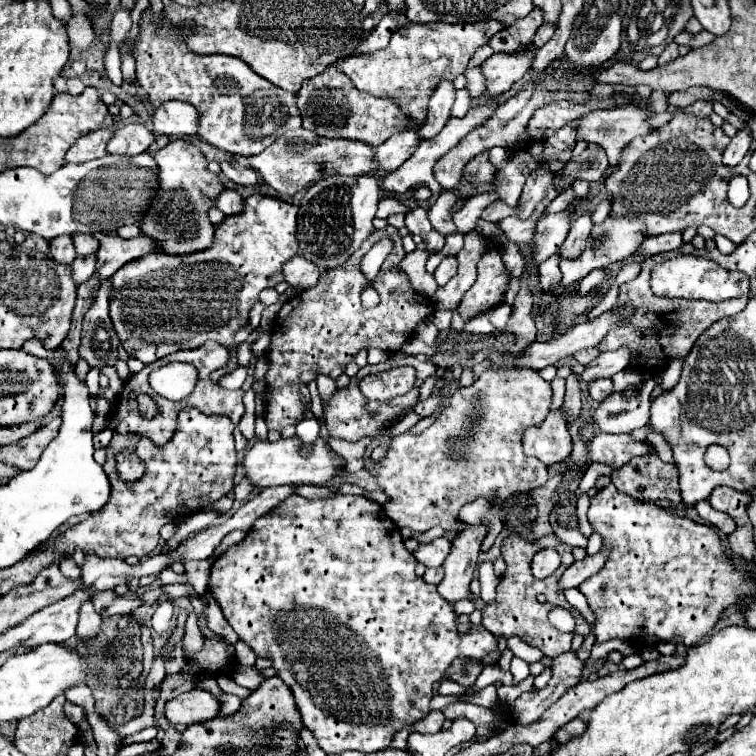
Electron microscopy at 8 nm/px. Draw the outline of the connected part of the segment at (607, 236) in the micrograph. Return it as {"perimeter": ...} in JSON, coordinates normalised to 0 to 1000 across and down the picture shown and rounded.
{"perimeter":[[[803,287],[798,292],[798,298],[790,298],[784,303],[784,308],[779,311],[776,327],[769,335],[769,340],[761,340],[761,343],[739,340],[739,353],[742,353],[742,361],[745,361],[745,377],[753,377],[758,372],[771,369],[779,358],[784,358],[790,353],[803,353],[803,351],[808,351],[813,345],[824,345],[824,343],[835,340],[840,335],[840,329],[848,324],[851,316],[853,316],[853,308],[851,308],[848,292],[827,292],[827,290]]]}

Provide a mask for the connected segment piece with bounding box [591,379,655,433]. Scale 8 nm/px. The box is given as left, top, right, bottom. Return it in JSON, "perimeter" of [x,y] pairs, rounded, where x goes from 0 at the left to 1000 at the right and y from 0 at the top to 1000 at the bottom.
{"perimeter":[[[858,501],[851,509],[851,517],[840,525],[827,525],[821,520],[808,520],[784,546],[784,560],[803,573],[835,573],[858,560],[858,536],[861,517],[866,504]]]}

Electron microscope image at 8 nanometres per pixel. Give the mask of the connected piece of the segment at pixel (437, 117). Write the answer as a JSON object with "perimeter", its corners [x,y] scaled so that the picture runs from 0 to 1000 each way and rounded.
{"perimeter":[[[583,107],[575,118],[575,123],[570,126],[567,134],[567,149],[565,157],[557,168],[557,184],[567,184],[575,181],[586,165],[591,163],[591,157],[597,155],[597,142],[602,134],[602,115],[599,107]]]}

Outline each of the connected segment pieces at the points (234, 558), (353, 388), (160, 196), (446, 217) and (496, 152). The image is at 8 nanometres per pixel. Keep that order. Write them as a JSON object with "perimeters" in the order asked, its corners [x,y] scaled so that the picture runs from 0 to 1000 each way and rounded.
{"perimeters":[[[[446,652],[440,660],[403,660],[398,655],[385,655],[377,663],[377,679],[366,673],[343,684],[319,718],[303,724],[292,737],[287,737],[287,742],[279,750],[276,784],[290,798],[298,819],[316,840],[316,845],[327,851],[340,864],[340,869],[351,869],[351,872],[356,869],[361,874],[366,893],[380,903],[380,909],[390,919],[393,935],[401,948],[401,959],[417,972],[422,988],[430,996],[454,996],[454,993],[496,996],[504,991],[515,991],[520,972],[525,967],[541,959],[549,959],[570,940],[567,927],[573,925],[570,919],[573,903],[589,893],[591,882],[602,869],[634,874],[636,880],[642,877],[655,880],[649,874],[660,866],[657,845],[642,829],[623,829],[623,835],[615,843],[604,837],[604,827],[602,827],[604,811],[599,808],[599,803],[594,803],[594,798],[586,795],[575,774],[567,774],[560,763],[549,761],[549,750],[552,750],[552,739],[536,726],[528,697],[520,694],[520,689],[515,689],[509,679],[504,679],[501,665],[488,663],[485,657],[478,657],[478,655],[451,655],[451,652]]],[[[536,472],[533,478],[525,478],[528,483],[546,483],[549,491],[552,491],[552,512],[546,512],[538,522],[533,525],[522,525],[520,530],[488,530],[483,528],[478,520],[475,520],[475,507],[478,504],[478,496],[472,496],[463,501],[462,509],[456,515],[446,515],[446,520],[433,530],[427,533],[427,552],[430,552],[430,560],[433,560],[433,567],[435,567],[435,575],[443,578],[443,581],[456,581],[462,586],[472,586],[475,581],[480,578],[491,578],[501,586],[509,586],[515,589],[515,581],[517,581],[517,565],[520,560],[538,544],[544,544],[552,530],[554,530],[554,512],[560,509],[560,504],[570,496],[575,496],[575,483],[570,478],[552,478],[549,472]]],[[[229,184],[221,194],[205,202],[205,213],[210,218],[213,247],[192,290],[187,292],[189,308],[205,313],[213,321],[213,332],[226,337],[274,329],[282,319],[282,298],[274,290],[279,271],[274,269],[274,263],[295,253],[290,231],[279,231],[274,226],[274,210],[247,184]]],[[[586,253],[575,270],[566,278],[570,296],[587,312],[606,307],[602,296],[598,294],[597,284],[597,276],[604,265],[604,257],[601,253]]],[[[652,194],[646,198],[647,200],[647,210],[649,216],[661,225],[667,222],[672,213],[672,201],[665,194]]]]}

